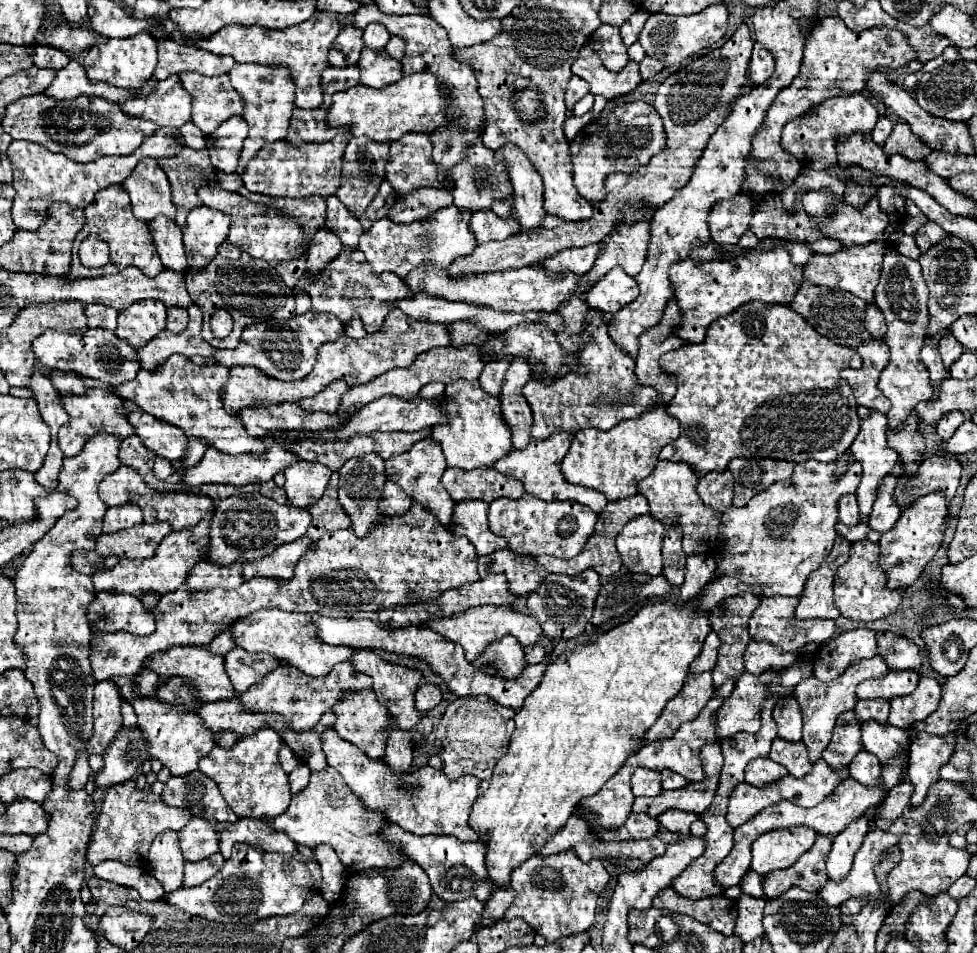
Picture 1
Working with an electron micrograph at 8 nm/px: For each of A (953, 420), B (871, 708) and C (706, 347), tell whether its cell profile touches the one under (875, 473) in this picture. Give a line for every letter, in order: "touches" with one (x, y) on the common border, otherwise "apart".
A: apart
B: apart
C: touches (856, 436)

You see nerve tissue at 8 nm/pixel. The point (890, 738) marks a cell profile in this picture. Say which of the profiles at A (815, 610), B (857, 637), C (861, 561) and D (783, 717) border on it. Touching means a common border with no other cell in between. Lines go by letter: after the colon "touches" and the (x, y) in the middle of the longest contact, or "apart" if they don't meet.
A: apart
B: apart
C: apart
D: apart

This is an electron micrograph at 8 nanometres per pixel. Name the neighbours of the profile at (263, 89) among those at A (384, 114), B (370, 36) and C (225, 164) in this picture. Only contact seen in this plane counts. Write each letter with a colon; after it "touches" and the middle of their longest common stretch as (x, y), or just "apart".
A: apart
B: apart
C: touches (244, 141)

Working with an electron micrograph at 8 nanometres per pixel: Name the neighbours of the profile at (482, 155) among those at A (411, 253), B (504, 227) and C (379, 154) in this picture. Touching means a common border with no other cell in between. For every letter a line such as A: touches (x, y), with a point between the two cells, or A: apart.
A: touches (462, 209)
B: touches (481, 208)
C: apart

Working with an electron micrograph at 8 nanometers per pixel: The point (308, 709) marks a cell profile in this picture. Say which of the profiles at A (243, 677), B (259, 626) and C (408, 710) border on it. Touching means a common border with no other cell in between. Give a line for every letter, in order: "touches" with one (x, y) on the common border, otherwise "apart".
A: touches (260, 680)
B: touches (317, 676)
C: touches (359, 669)

